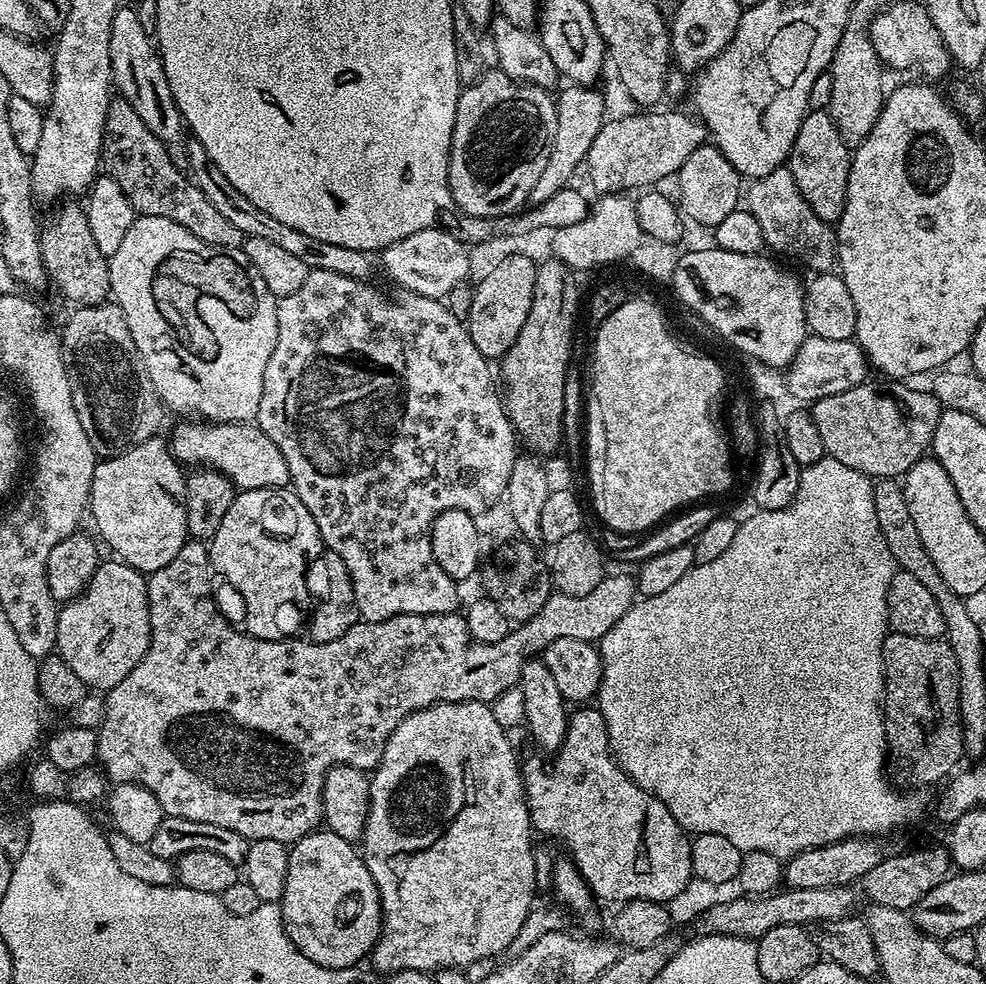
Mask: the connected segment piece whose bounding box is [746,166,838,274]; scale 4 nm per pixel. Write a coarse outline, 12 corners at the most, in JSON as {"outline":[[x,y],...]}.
{"outline":[[787,167],[757,176],[746,211],[769,249],[819,274],[836,233]]}

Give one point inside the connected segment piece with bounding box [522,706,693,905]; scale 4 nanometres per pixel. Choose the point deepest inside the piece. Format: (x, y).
(627, 846)

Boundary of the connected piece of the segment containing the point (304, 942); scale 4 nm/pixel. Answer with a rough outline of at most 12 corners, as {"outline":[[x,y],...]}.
{"outline":[[351,840],[289,847],[284,929],[355,968],[380,941],[378,886]]}

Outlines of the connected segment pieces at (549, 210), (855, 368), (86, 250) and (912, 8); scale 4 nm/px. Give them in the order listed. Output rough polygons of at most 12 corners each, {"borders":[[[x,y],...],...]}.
{"borders":[[[574,186],[519,212],[461,213],[444,204],[432,228],[466,246],[539,227],[565,229],[588,216],[590,200]],[[808,334],[783,373],[801,402],[865,383],[855,339]],[[83,207],[39,229],[51,287],[72,306],[105,303],[108,257]],[[893,2],[868,33],[881,61],[953,67],[923,3]]]}

